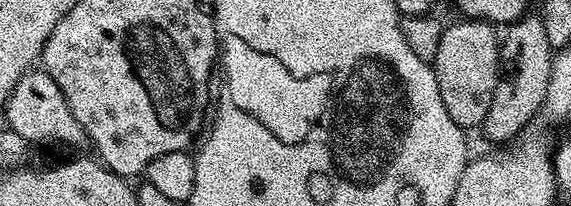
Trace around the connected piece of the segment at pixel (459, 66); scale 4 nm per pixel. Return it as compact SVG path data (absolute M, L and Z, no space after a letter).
M460 19L457 25L449 24L442 35L442 43L438 43L438 55L430 64L438 79L438 91L442 95L442 103L446 107L450 119L458 123L465 131L483 126L486 111L490 111L490 99L494 99L494 87L500 78L500 47L501 38L496 37L497 30L487 21Z

